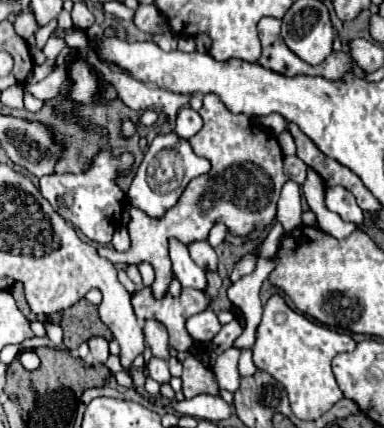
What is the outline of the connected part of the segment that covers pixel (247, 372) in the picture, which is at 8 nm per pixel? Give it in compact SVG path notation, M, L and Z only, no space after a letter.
M243 350L238 361L238 370L241 377L252 376L258 369L252 360L252 351Z

